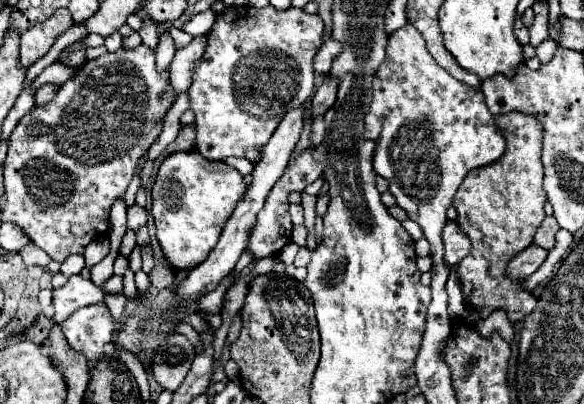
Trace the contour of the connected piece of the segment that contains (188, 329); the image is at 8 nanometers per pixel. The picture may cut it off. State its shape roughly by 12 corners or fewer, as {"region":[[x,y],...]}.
{"region":[[180,322],[175,333],[184,334],[196,350],[198,333],[191,325]]}

